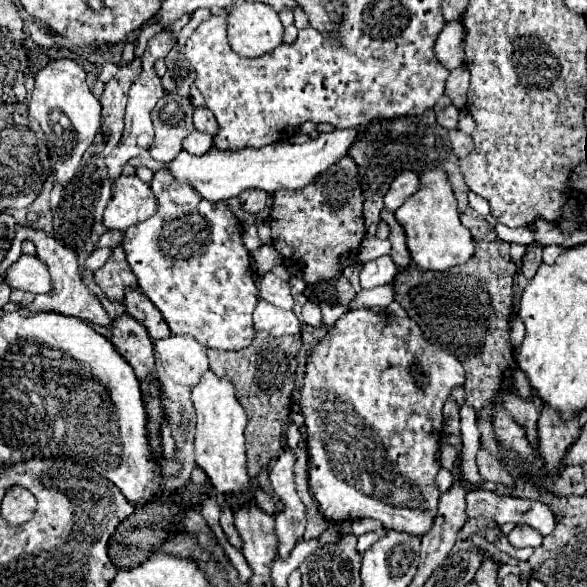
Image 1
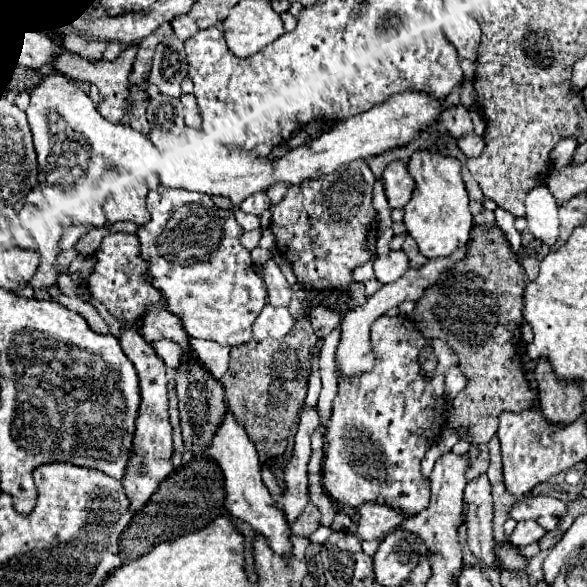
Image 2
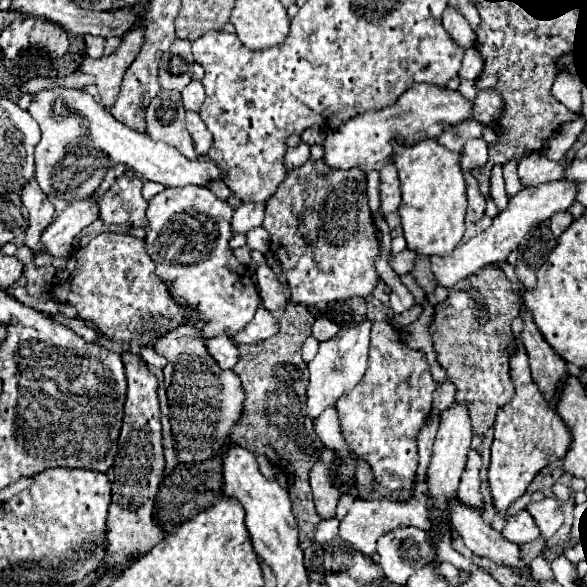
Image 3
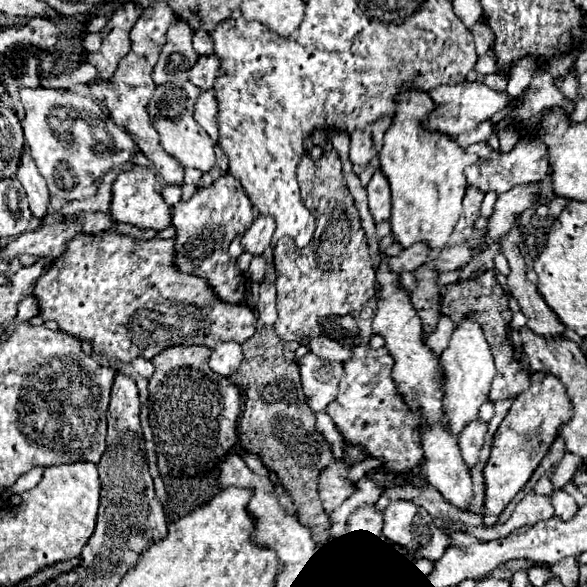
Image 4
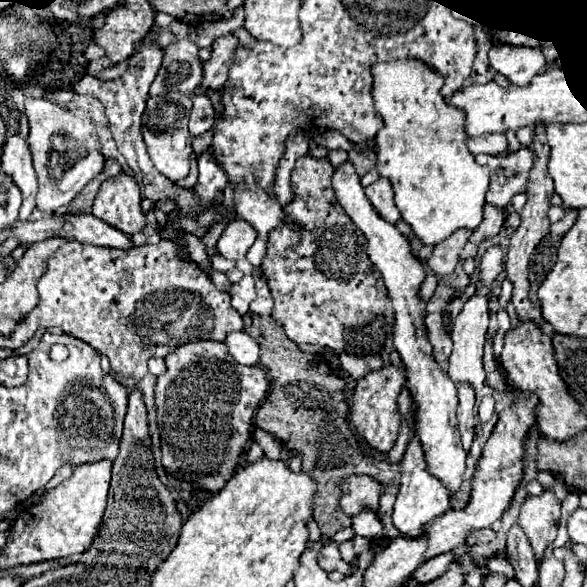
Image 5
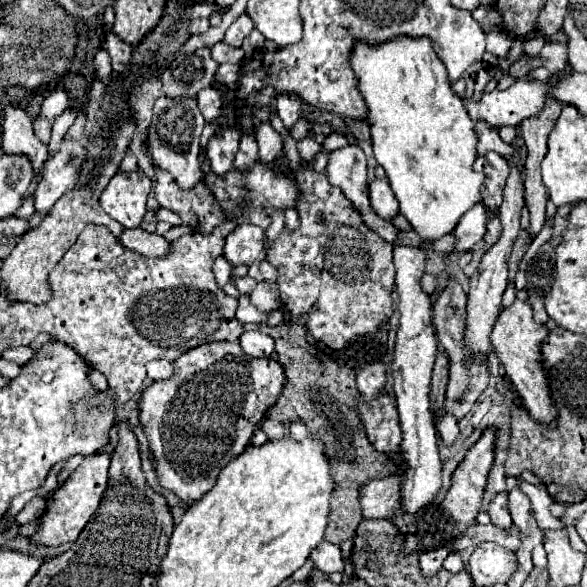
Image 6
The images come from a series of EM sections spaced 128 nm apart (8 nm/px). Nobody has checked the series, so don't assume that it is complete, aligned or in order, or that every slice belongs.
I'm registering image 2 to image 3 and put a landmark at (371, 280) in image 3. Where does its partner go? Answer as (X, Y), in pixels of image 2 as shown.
(376, 277)

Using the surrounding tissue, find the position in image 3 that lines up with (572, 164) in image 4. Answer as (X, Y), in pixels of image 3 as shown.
(579, 169)

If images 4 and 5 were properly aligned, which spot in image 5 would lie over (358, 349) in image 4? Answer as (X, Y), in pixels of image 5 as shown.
(377, 349)

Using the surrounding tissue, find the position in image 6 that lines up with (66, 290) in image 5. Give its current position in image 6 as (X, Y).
(64, 289)

